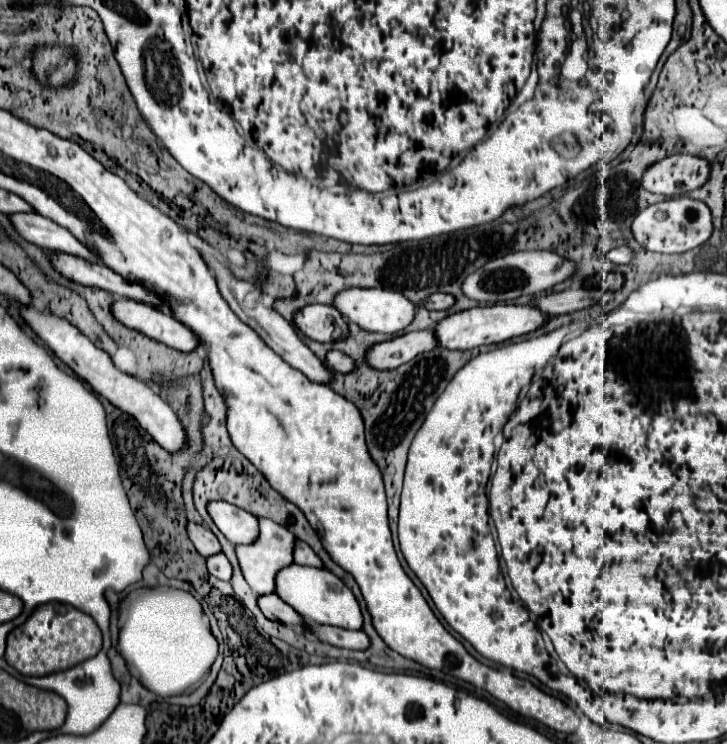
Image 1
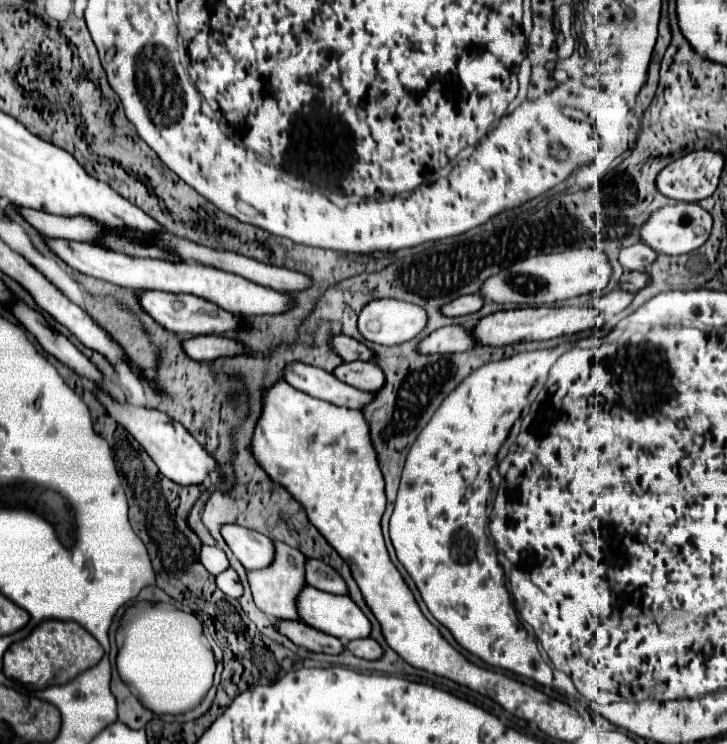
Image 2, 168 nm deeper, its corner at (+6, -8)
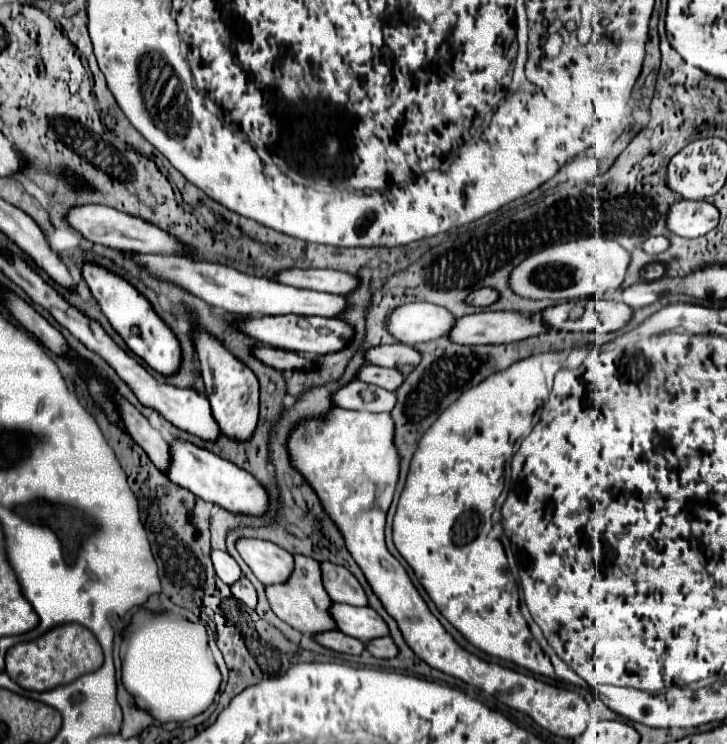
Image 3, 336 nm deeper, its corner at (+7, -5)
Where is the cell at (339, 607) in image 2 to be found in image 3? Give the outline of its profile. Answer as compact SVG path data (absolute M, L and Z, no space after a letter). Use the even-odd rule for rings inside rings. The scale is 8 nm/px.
M333 603L329 613L337 629L359 641L371 641L373 637L385 637L389 633L385 621L371 607L353 607L345 603Z

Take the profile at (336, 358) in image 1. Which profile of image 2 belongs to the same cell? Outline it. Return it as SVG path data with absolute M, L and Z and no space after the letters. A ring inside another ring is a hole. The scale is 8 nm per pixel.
M344 362L334 370L334 376L354 388L378 392L382 388L384 372L374 362Z

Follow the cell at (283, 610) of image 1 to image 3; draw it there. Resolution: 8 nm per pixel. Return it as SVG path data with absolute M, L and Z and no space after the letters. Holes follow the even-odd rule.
M337 629L333 631L325 631L325 633L317 633L313 635L313 639L327 647L327 649L333 649L333 651L339 651L339 653L351 653L351 655L361 655L361 651L365 649L365 643L361 643L359 639L353 639Z

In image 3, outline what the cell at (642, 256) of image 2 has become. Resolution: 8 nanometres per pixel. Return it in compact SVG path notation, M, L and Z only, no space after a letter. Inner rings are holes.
M649 237L649 239L641 245L641 249L645 249L645 253L651 253L651 255L663 253L667 247L669 247L669 239L667 239L667 237Z

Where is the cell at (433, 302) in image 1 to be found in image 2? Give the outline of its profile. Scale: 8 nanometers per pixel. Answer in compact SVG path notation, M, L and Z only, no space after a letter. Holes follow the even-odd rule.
M470 294L470 296L460 296L456 300L452 300L450 304L446 304L442 308L444 316L464 316L464 314L472 314L478 312L484 306L484 300L480 294Z

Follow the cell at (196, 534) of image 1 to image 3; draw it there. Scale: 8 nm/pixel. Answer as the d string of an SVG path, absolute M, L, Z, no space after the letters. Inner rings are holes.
M213 549L213 551L211 551L211 561L213 561L213 567L215 567L217 577L219 577L223 583L231 585L233 581L237 581L237 577L241 577L239 565L235 563L235 559L233 559L227 551Z

